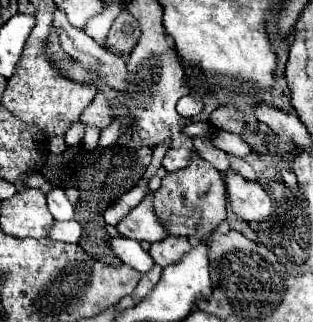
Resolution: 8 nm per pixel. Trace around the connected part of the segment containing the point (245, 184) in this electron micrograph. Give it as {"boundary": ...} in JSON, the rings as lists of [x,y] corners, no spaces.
{"boundary":[[[233,170],[227,172],[225,180],[227,180],[225,184],[227,184],[231,208],[239,218],[249,222],[251,220],[265,222],[271,218],[275,206],[259,182],[249,182]]]}

